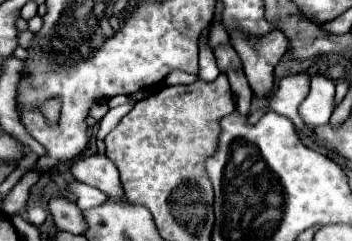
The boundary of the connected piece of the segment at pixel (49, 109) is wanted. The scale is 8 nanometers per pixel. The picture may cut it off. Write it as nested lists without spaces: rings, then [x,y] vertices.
[[[51,99],[51,101],[47,101],[47,103],[41,107],[41,111],[43,111],[43,115],[49,119],[49,123],[53,123],[53,121],[57,119],[59,109],[61,109],[61,101],[57,101],[57,99]]]

